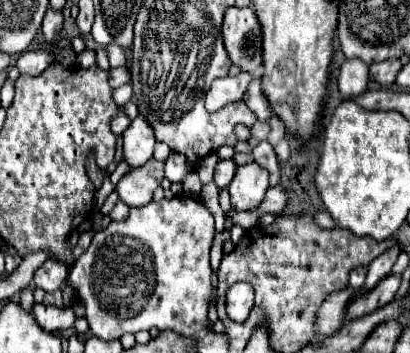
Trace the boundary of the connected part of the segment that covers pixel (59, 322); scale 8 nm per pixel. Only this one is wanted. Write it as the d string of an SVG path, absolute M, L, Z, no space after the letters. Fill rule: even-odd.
M34 305L32 309L38 325L44 331L50 333L58 333L58 331L66 331L74 325L76 317L74 317L74 309L72 307L56 307L56 305Z

